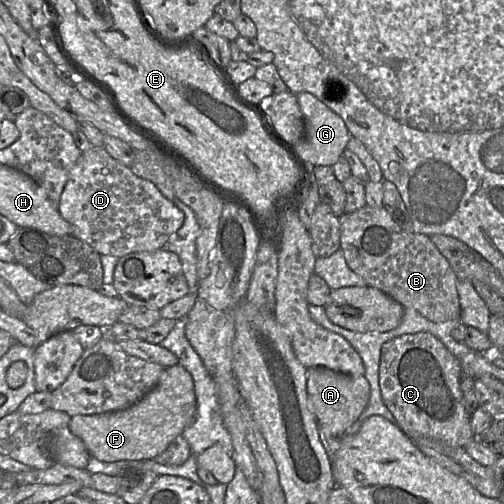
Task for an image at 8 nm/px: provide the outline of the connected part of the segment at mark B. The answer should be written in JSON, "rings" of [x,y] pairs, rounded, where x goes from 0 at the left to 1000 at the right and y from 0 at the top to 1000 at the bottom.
{"rings":[[[724,407],[673,433],[675,494],[692,532],[728,565],[762,579],[800,609],[823,613],[853,637],[911,633],[909,552],[851,468],[800,458],[762,411]]]}

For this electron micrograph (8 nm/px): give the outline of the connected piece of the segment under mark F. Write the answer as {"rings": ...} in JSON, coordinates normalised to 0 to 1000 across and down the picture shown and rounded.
{"rings":[[[351,722],[325,728],[312,764],[264,806],[220,819],[149,823],[141,827],[135,847],[145,863],[161,871],[181,905],[202,917],[306,911],[383,839],[389,817],[391,798],[383,752],[365,728]]]}

